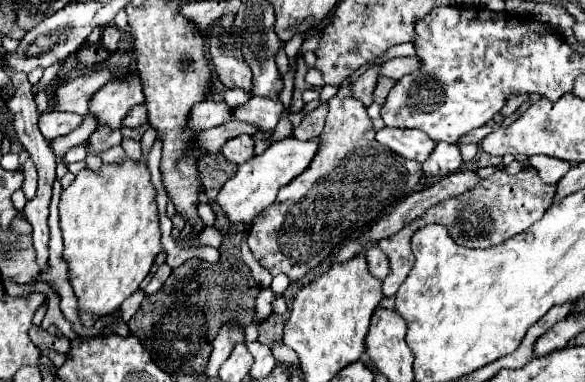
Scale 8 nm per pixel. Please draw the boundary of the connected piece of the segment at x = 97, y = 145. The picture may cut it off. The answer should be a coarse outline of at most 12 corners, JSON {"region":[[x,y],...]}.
{"region":[[94,131],[86,141],[88,153],[120,145],[120,131]]}

